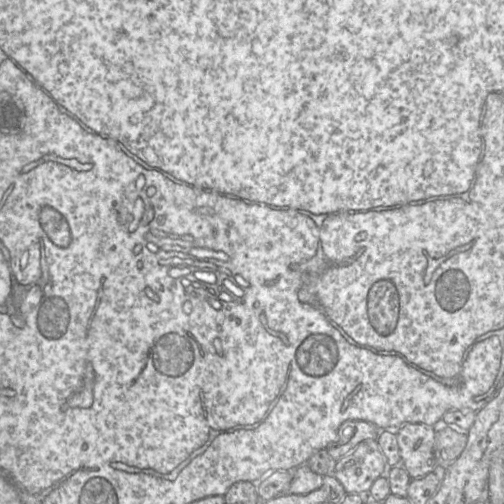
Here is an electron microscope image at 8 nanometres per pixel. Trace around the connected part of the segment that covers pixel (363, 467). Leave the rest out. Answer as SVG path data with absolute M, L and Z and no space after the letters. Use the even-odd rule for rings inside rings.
M366 440L337 461L333 476L347 494L368 495L373 482L382 476L385 456L376 440Z

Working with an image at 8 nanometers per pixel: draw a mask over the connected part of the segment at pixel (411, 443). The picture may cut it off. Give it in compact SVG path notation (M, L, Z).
M404 424L397 429L401 466L411 479L421 478L437 467L434 457L435 431L424 424Z

